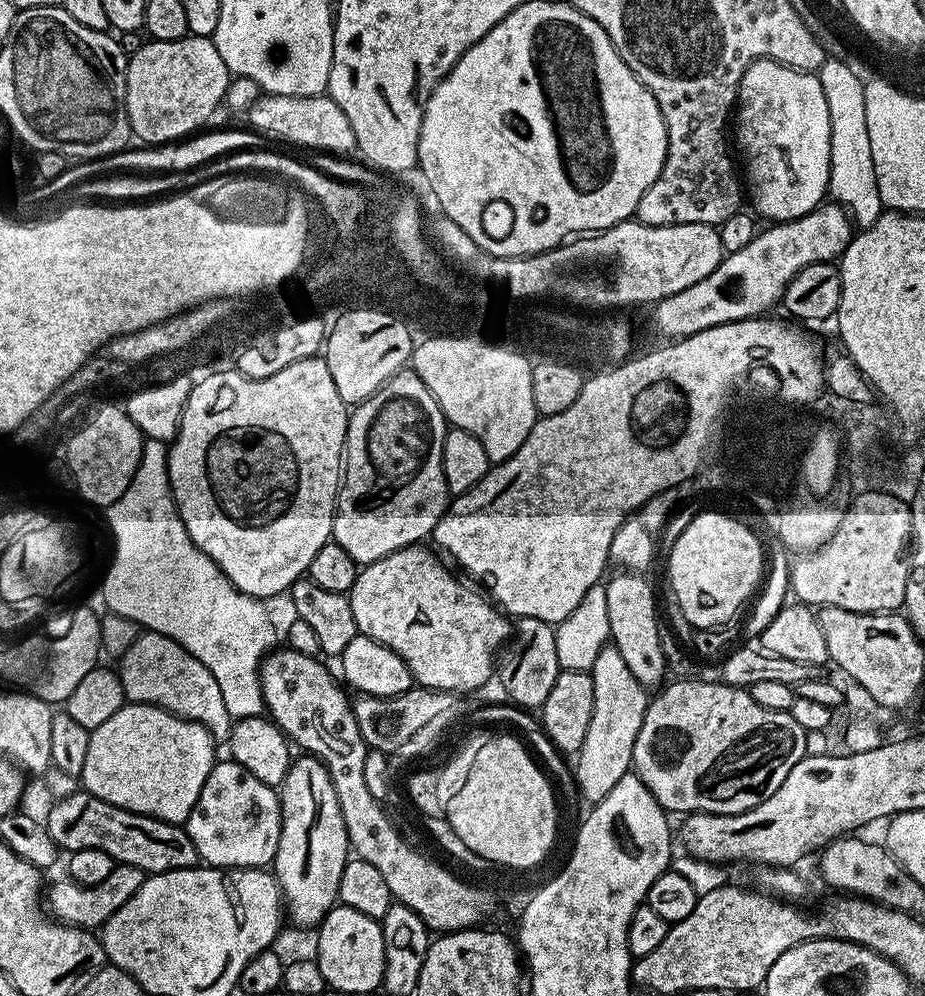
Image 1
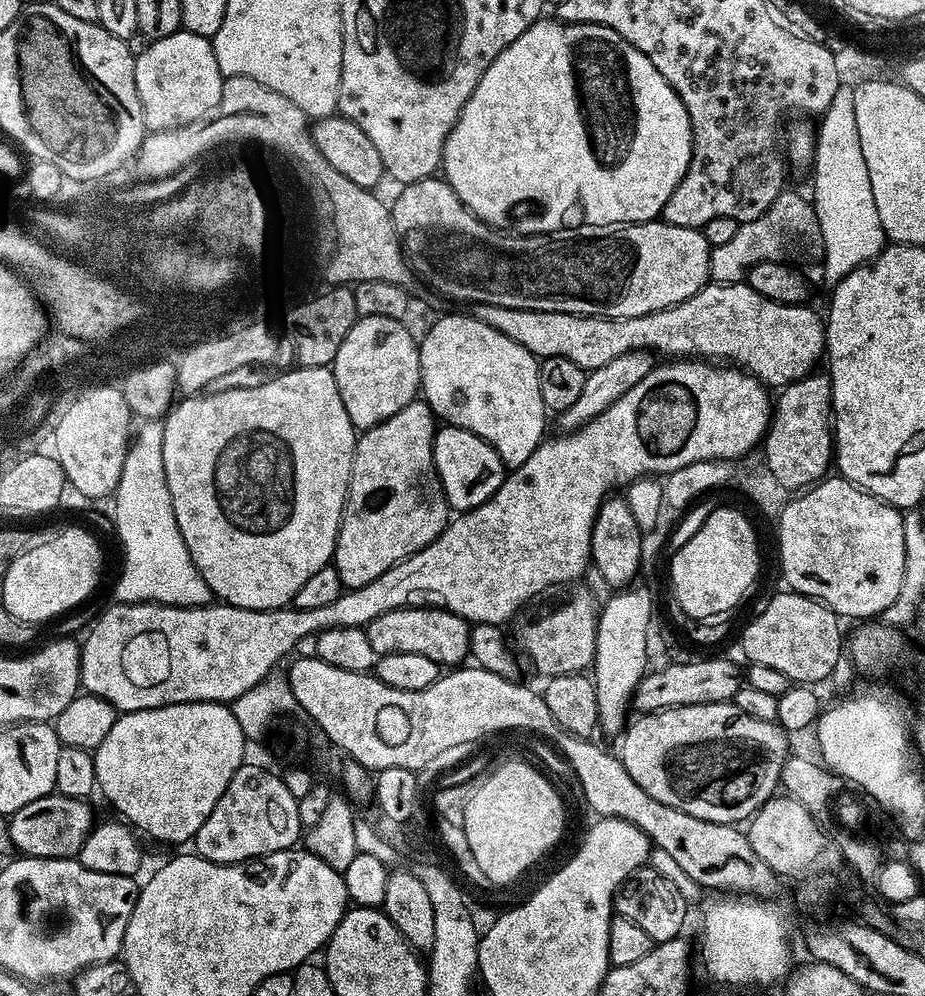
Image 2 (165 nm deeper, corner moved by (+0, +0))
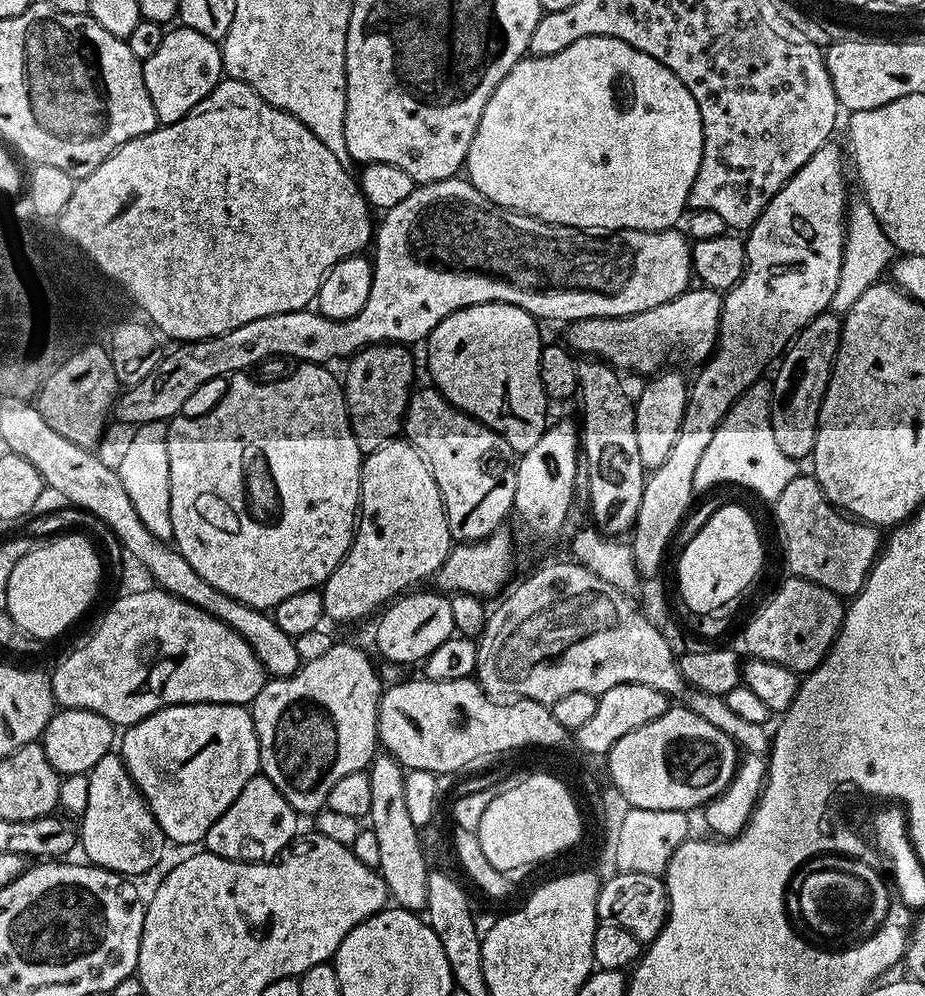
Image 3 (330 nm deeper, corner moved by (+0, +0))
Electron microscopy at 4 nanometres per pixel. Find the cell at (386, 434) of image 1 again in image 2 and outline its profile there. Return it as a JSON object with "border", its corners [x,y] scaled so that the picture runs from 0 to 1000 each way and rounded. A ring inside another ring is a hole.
{"border":[[[376,496],[376,502],[372,505],[372,519],[368,521],[368,535],[363,541],[363,556],[361,559],[361,568],[370,580],[373,591],[396,588],[396,584],[404,584],[404,580],[409,580],[409,576],[417,576],[417,572],[422,572],[422,568],[443,560],[452,552],[456,552],[462,546],[469,544],[469,540],[476,538],[476,533],[485,524],[486,511],[480,496],[467,498],[465,506],[469,506],[469,508],[443,510],[443,512],[437,512],[437,514],[419,514],[417,510],[415,512],[413,510],[409,510],[409,512],[404,512],[404,510],[383,510],[383,496]]]}

